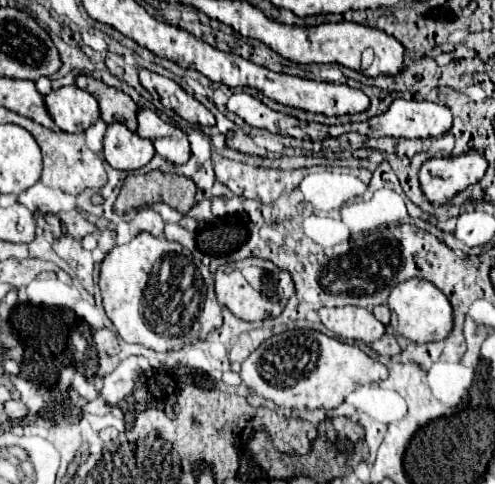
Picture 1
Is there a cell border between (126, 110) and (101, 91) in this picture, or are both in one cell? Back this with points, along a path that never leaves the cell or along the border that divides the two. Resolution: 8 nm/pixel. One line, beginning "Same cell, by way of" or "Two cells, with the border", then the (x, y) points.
Same cell, by way of (114, 99)

